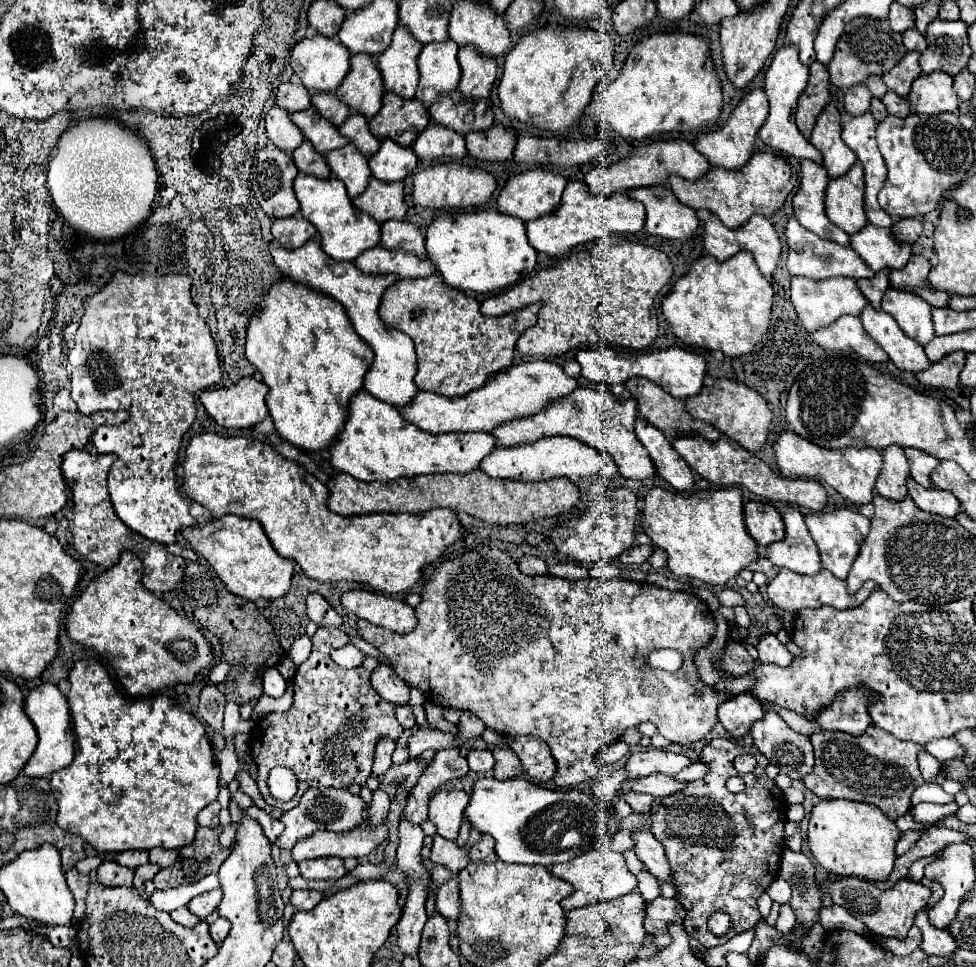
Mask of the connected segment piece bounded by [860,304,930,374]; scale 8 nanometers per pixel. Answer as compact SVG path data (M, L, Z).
M866 304L860 314L860 320L864 324L864 330L884 348L884 352L900 370L916 374L930 366L924 346L920 346L916 340L910 340L910 336L906 336L898 328L896 320L890 314L874 310L870 304Z

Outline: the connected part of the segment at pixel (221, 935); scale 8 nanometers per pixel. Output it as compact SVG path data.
M218 918L216 922L210 924L210 936L216 944L222 944L226 940L228 932L230 932L230 922L224 920L224 918Z

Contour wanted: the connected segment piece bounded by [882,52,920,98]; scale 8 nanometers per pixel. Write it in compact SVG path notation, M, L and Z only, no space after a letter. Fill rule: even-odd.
M908 52L904 56L904 60L900 60L890 72L886 72L882 76L884 78L884 84L890 90L894 90L898 96L902 96L902 98L908 96L912 82L920 76L918 58L920 58L920 52Z

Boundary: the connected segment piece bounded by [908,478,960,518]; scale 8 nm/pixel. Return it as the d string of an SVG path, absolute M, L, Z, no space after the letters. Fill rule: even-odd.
M908 478L908 494L916 502L916 506L924 512L940 514L940 516L948 516L948 518L956 518L960 512L960 504L950 492L944 492L938 488L926 490L912 478Z

